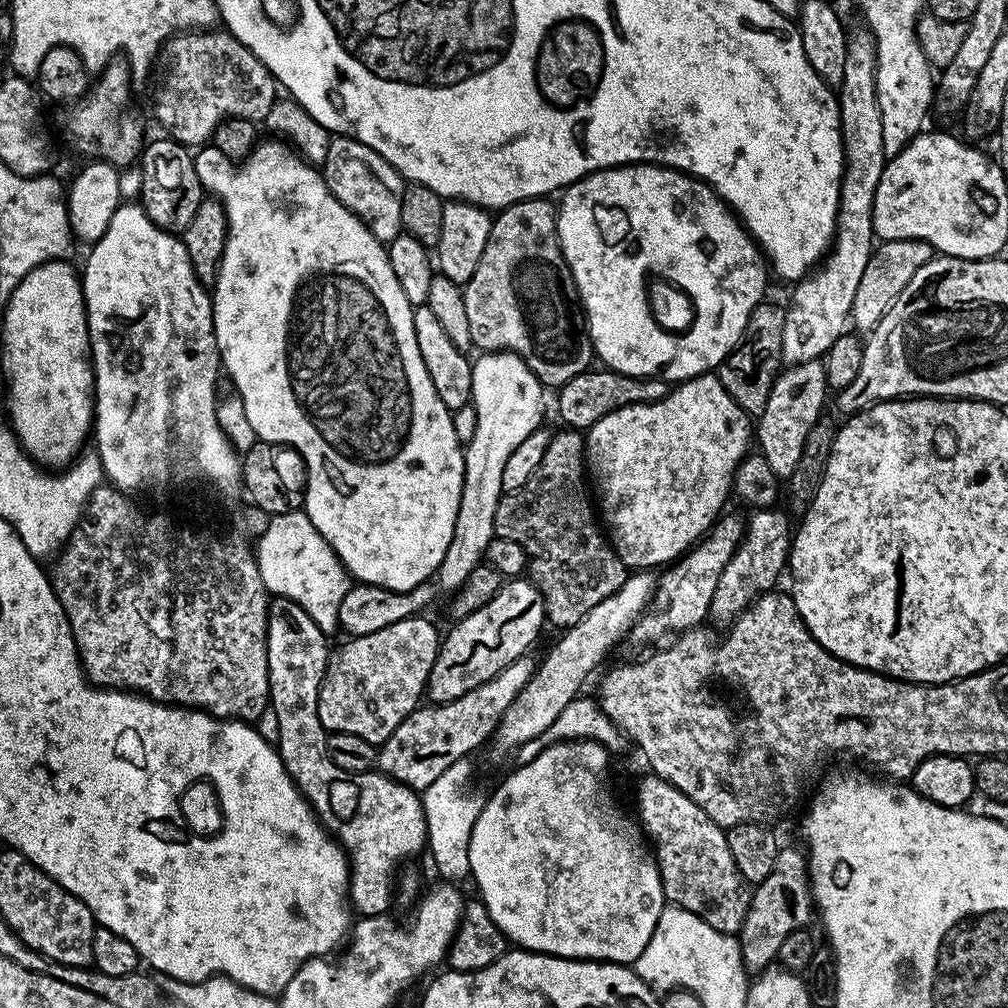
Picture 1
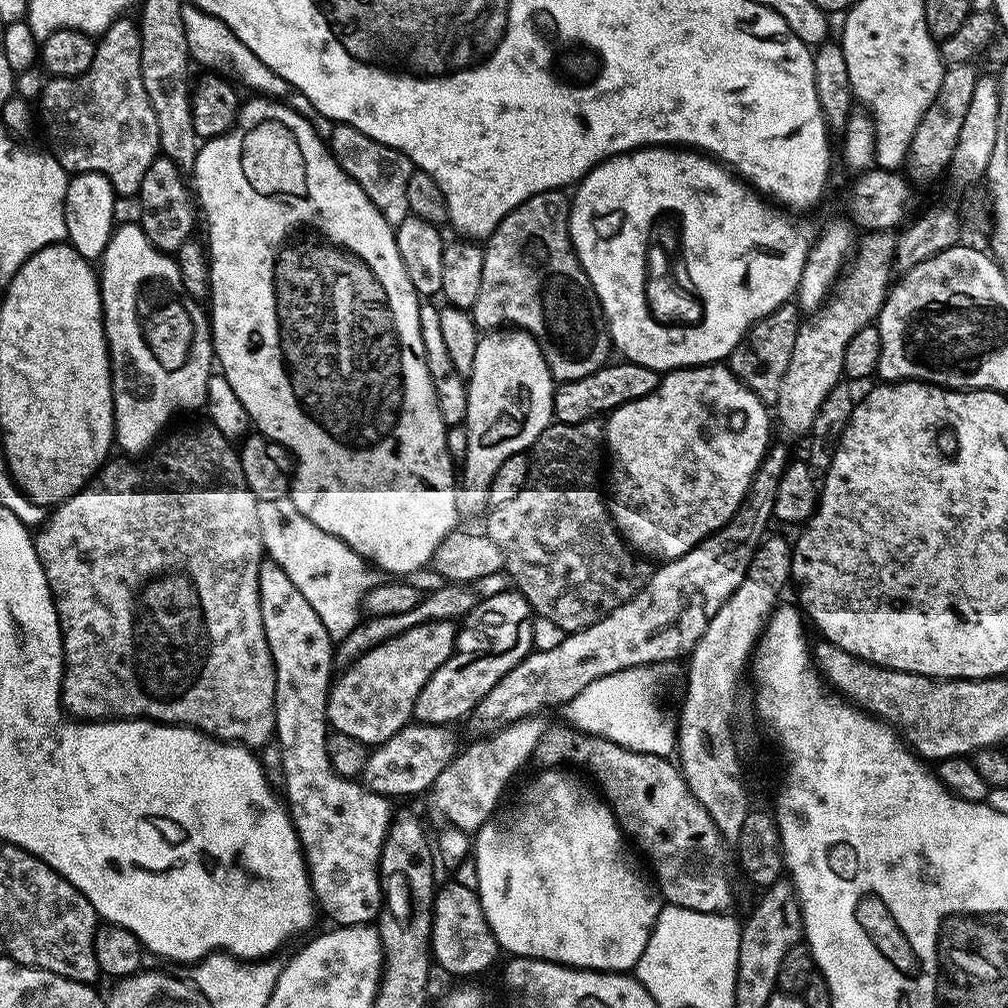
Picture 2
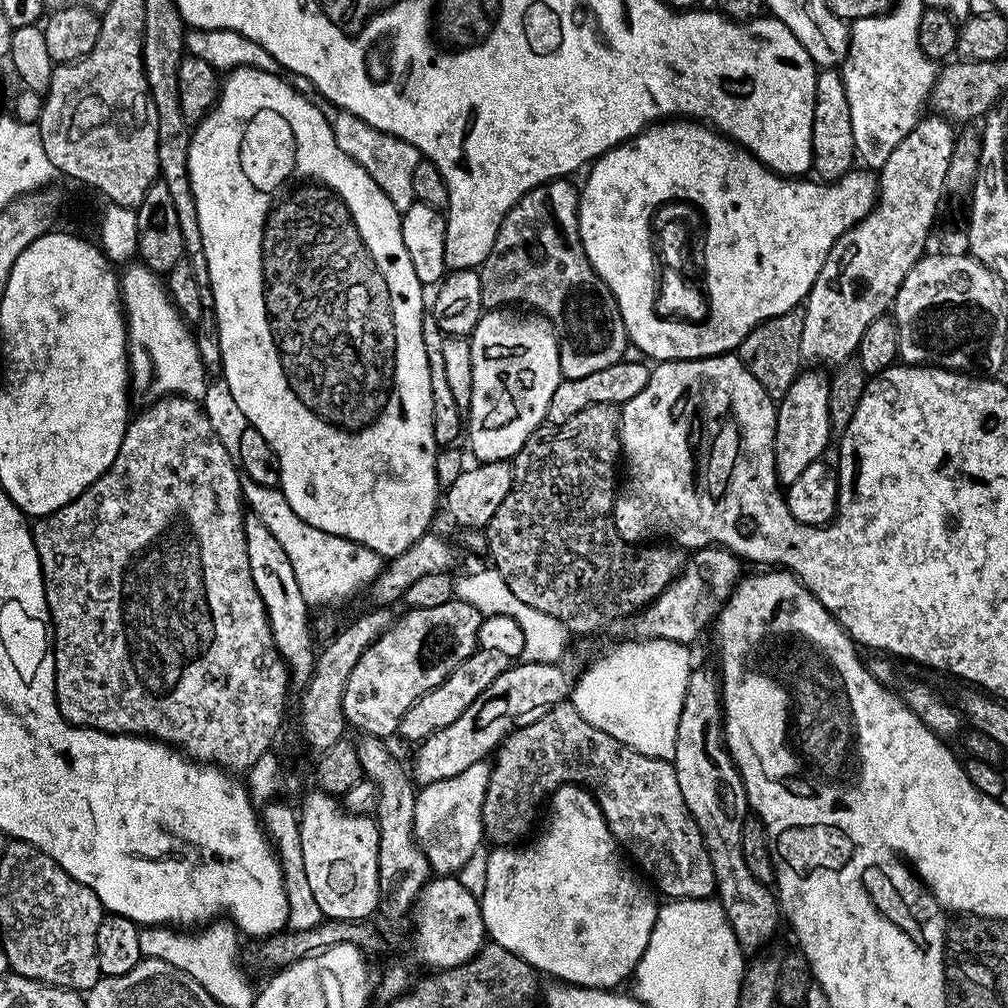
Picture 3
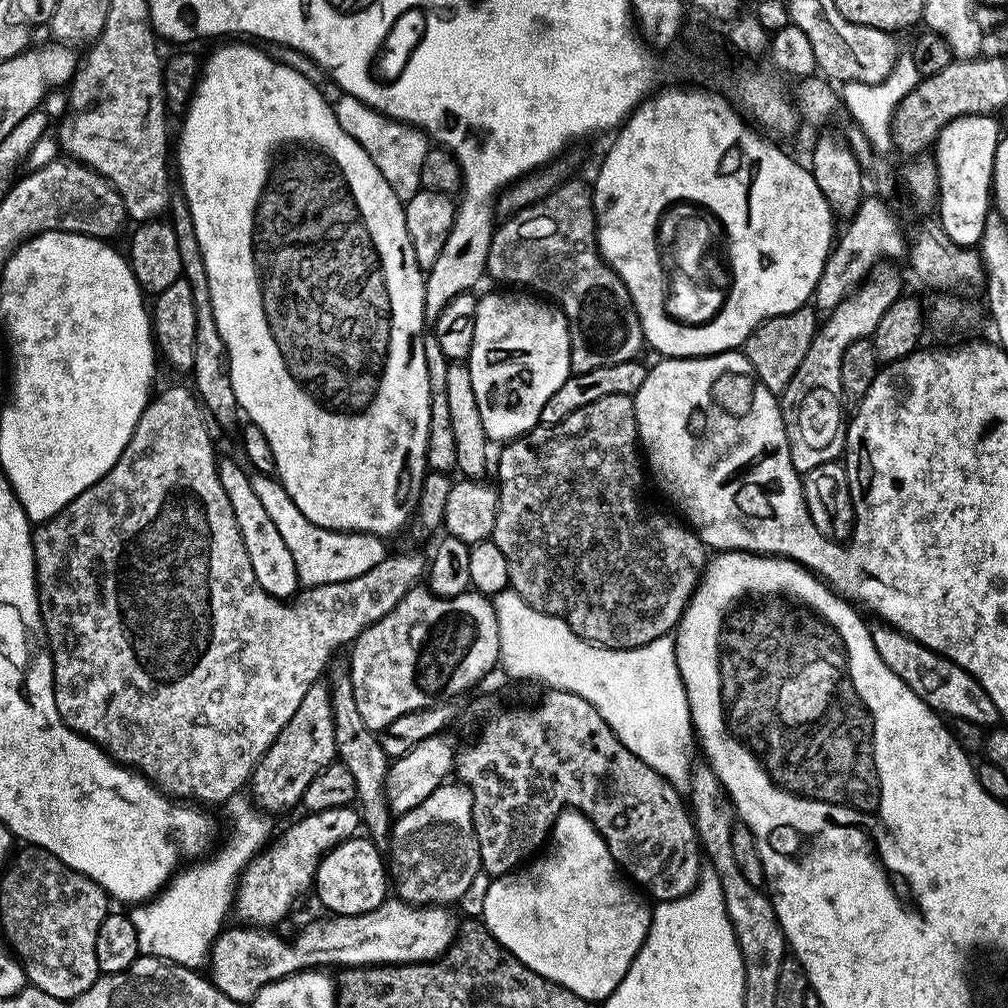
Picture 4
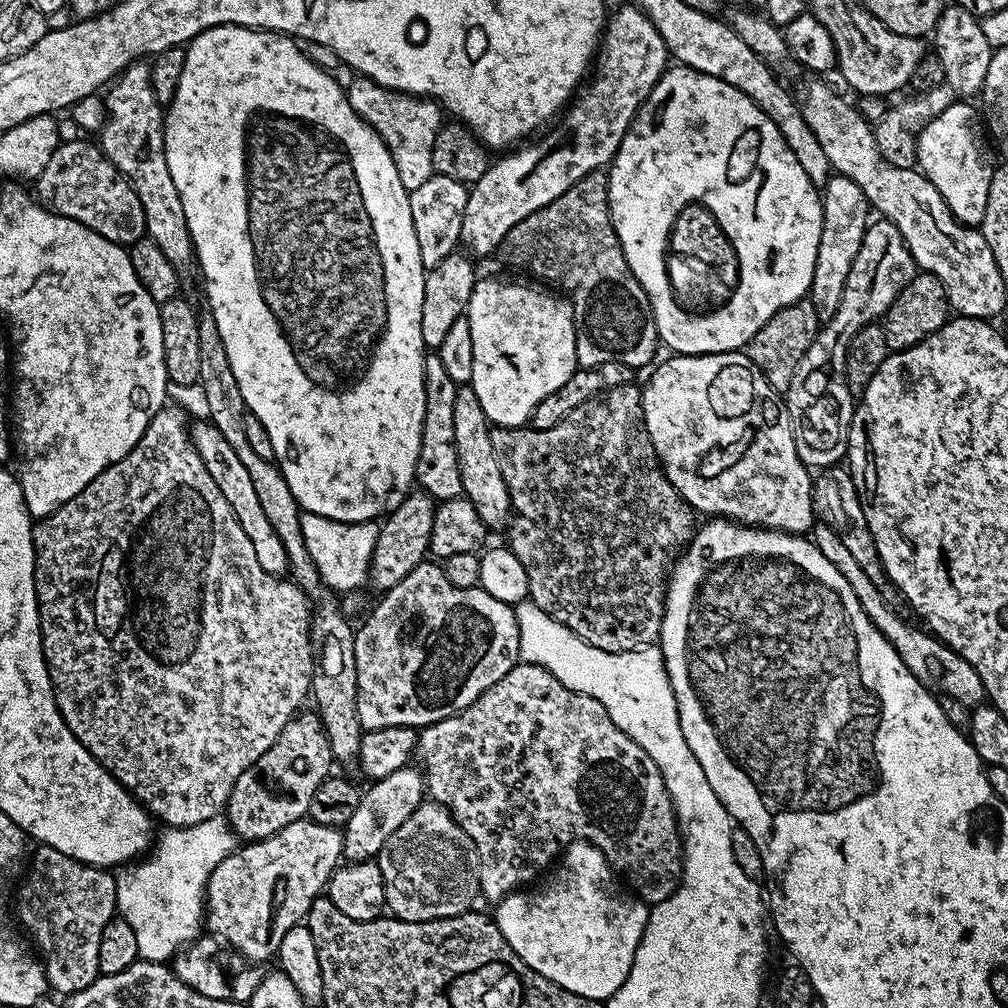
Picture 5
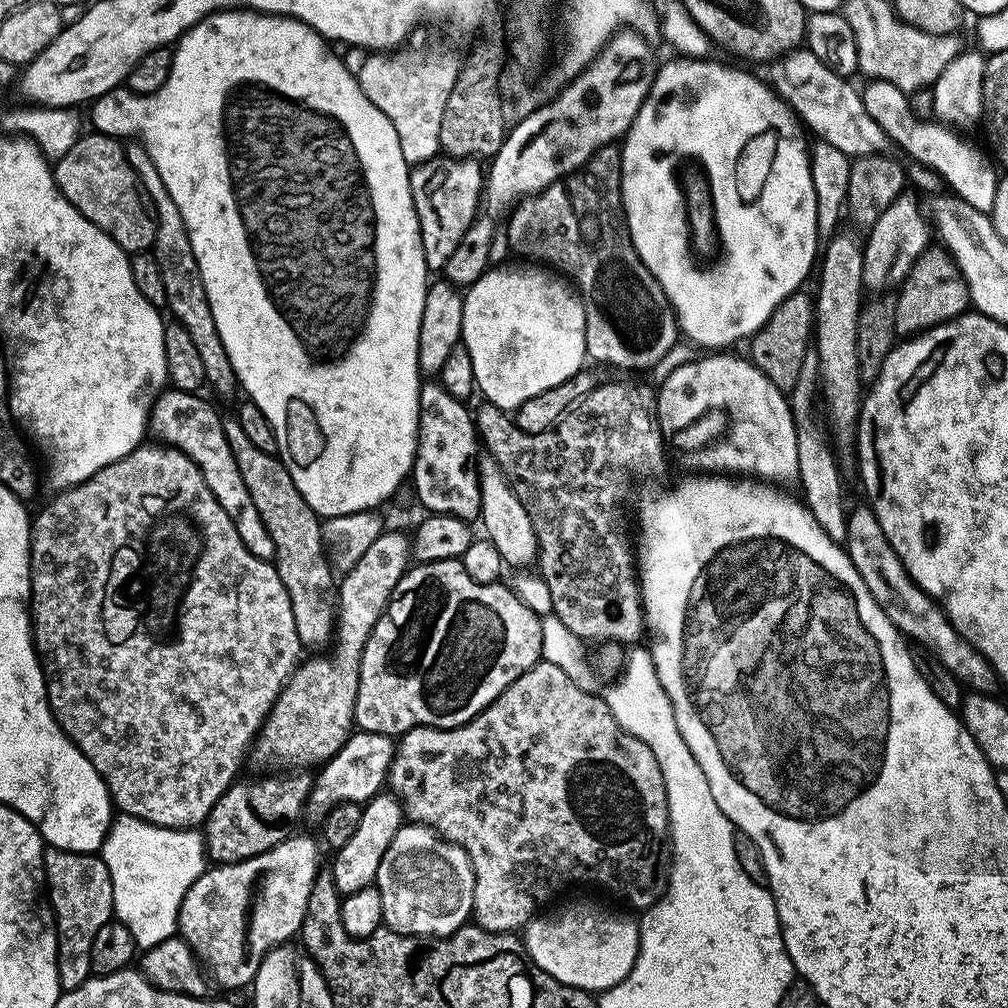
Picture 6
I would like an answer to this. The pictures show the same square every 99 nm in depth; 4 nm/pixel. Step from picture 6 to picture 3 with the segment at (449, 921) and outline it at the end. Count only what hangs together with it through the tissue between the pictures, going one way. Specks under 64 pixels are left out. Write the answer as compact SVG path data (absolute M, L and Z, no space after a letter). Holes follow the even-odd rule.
M481 762L466 766L466 770L462 770L462 774L454 774L454 778L430 782L417 791L414 834L422 854L426 854L429 869L436 876L460 874L479 850L480 840L485 839L482 806L491 773L491 767Z

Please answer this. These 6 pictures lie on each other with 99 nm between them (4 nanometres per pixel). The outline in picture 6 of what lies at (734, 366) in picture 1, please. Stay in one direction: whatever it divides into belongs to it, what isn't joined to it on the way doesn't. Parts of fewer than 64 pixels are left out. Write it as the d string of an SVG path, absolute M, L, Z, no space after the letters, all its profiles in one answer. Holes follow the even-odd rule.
M804 290L791 292L770 314L770 318L758 331L750 337L752 353L750 359L778 390L785 394L794 390L794 382L798 382L798 373L802 370L802 358L806 358L806 350L813 343L816 326L816 306L811 295Z

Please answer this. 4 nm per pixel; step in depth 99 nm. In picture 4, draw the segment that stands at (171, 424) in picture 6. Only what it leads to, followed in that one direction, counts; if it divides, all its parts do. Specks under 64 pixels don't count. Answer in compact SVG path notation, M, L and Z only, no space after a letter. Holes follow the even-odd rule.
M221 459L216 469L218 478L222 482L222 490L226 490L226 498L230 498L230 506L234 510L238 530L244 539L246 554L250 554L250 566L254 566L254 578L258 578L258 586L262 586L266 594L279 600L288 600L295 597L302 584L295 570L294 557L290 554L285 539L278 534L278 527L274 526L273 519L266 514L261 499L254 494L245 465L239 459L237 460Z

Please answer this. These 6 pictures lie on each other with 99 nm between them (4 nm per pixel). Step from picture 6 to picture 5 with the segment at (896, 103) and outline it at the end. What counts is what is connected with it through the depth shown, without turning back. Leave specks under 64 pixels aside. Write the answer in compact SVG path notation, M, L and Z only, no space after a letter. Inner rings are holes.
M954 102L938 117L928 121L916 138L916 160L917 167L942 194L956 220L976 226L985 216L996 162L988 157L990 142L983 117L979 109L970 104Z

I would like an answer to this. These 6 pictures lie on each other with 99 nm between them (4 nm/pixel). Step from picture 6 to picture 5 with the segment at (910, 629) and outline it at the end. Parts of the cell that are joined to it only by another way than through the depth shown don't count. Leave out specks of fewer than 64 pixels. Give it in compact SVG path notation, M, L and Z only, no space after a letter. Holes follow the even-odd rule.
M833 466L823 469L817 476L820 477L817 478L816 485L812 488L812 500L816 503L816 510L820 514L819 519L829 524L834 534L838 534L838 538L842 538L842 543L850 549L850 555L856 559L858 566L866 570L870 582L874 582L874 586L878 589L887 589L888 578L884 574L884 567L880 565L878 550L870 534L870 526L866 526L866 514L862 510L860 495L852 481L852 473L847 467Z

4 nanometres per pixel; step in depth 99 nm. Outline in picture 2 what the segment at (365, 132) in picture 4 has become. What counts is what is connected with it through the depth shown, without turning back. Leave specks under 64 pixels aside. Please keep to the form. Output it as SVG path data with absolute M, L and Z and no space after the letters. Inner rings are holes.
M336 124L333 129L330 151L344 173L362 186L366 198L378 206L388 224L401 224L410 214L406 202L406 182L410 182L410 174L414 171L410 158L382 142L374 142L374 138L362 134L362 130L354 130L349 124Z

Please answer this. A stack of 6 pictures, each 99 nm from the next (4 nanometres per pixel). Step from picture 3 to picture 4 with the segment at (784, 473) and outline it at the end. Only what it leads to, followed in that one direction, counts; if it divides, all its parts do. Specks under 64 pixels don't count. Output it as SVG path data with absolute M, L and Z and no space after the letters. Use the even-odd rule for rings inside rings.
M881 262L873 268L868 279L849 294L846 299L823 317L822 323L817 327L814 334L814 342L810 342L810 350L806 350L806 358L802 358L802 363L798 366L794 378L790 378L790 386L786 386L784 392L779 393L780 402L780 423L782 425L782 436L786 441L786 460L797 474L803 474L814 470L823 464L831 464L841 459L844 451L845 429L842 425L846 420L845 405L840 399L842 394L842 354L846 354L846 346L850 342L871 337L874 329L878 326L878 321L895 300L900 299L902 289L900 289L900 272L897 265L892 262Z

